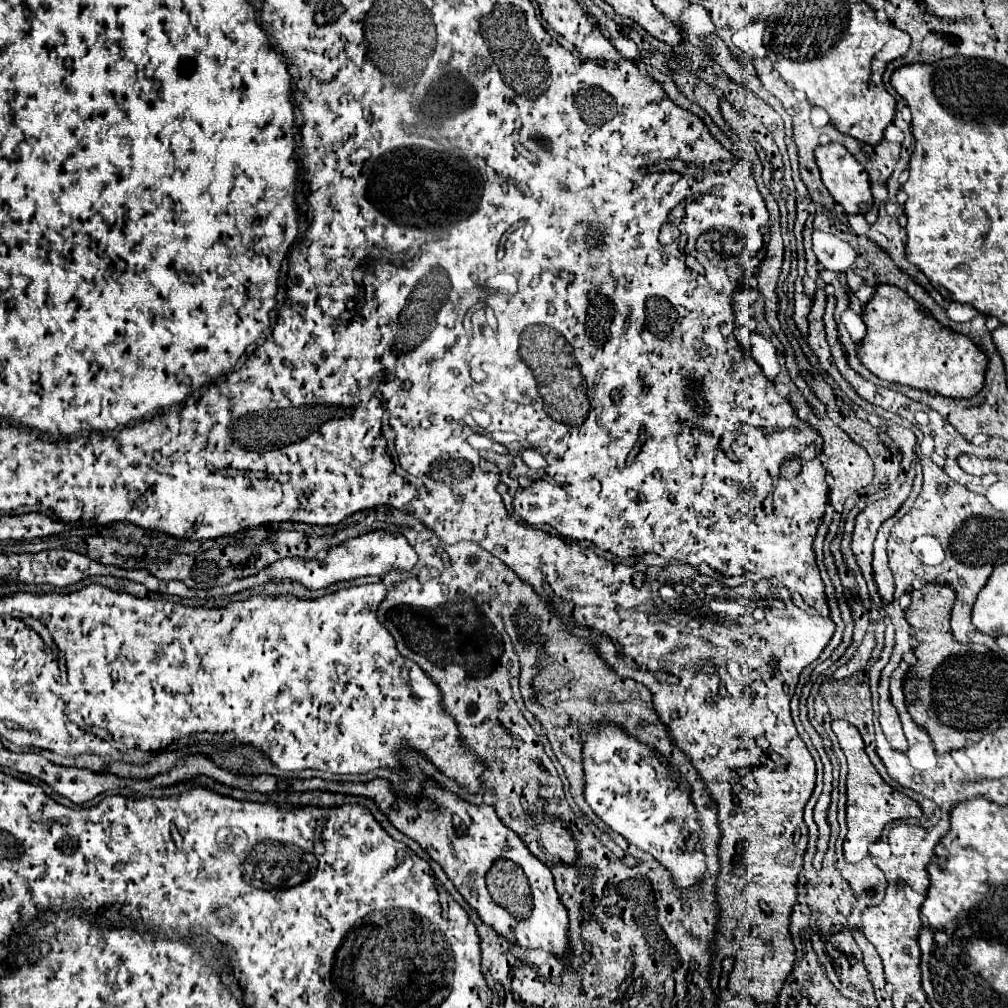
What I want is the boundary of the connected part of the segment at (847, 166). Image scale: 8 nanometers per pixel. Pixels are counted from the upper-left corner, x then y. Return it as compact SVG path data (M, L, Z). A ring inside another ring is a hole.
M828 143L828 145L816 147L814 157L816 157L816 163L820 167L822 183L830 191L834 201L840 203L848 215L854 215L854 213L864 215L864 213L868 213L874 199L872 199L872 193L870 193L868 173L860 167L860 163L856 163L856 159L852 159L852 155L848 155L848 151L840 143Z

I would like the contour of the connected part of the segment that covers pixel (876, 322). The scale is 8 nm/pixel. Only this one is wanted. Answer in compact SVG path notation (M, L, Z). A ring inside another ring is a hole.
M876 285L872 299L862 311L862 321L866 321L866 335L862 341L858 341L858 359L876 377L900 385L910 385L920 391L936 391L938 395L956 399L972 397L980 391L984 383L986 355L966 335L940 327L940 323L926 309L920 309L920 305L902 289L894 285Z

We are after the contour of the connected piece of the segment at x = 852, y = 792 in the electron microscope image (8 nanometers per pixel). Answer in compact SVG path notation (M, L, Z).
M832 721L832 731L840 741L840 747L848 759L848 779L846 779L846 823L848 833L842 845L844 861L846 863L858 863L868 855L868 845L878 841L884 825L896 821L896 819L908 819L908 817L920 817L922 809L916 801L902 795L900 791L892 789L888 783L882 781L878 771L872 767L868 755L864 753L864 741L854 725L848 721Z

